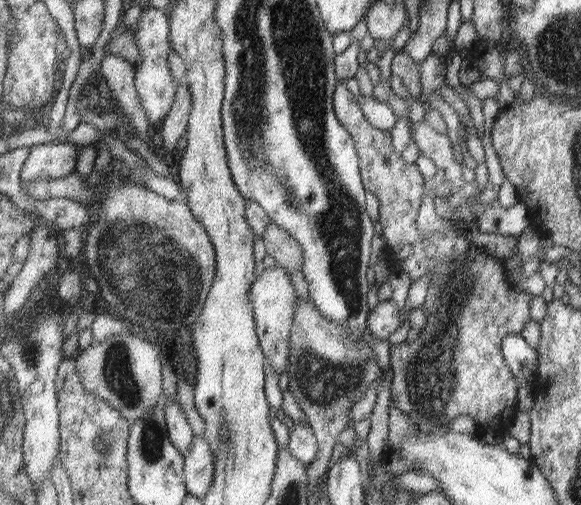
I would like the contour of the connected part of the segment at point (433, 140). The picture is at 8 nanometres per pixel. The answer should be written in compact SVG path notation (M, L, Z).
M428 120L416 122L414 139L421 156L430 158L436 168L445 171L447 181L451 181L451 193L458 193L465 185L462 164L452 150L452 141L446 135L435 133Z

